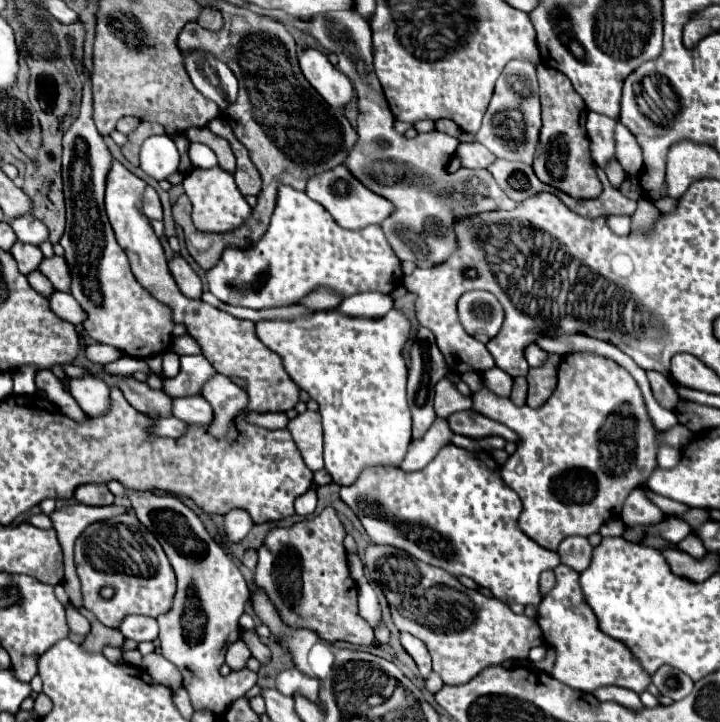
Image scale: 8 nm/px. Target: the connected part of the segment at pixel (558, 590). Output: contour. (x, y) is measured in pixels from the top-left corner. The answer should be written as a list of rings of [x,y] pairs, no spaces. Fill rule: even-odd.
[[[562,563],[554,569],[554,573],[556,584],[541,600],[537,613],[545,641],[557,651],[553,677],[573,689],[587,693],[593,693],[595,689],[605,685],[625,687],[635,693],[645,691],[651,683],[651,677],[641,671],[643,667],[639,665],[639,661],[635,661],[635,657],[623,643],[607,637],[599,629],[595,613],[585,603],[579,584],[579,573]]]

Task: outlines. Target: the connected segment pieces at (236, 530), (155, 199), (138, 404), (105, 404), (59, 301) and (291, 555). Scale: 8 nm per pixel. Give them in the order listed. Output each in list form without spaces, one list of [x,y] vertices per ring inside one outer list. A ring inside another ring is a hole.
[[[233,509],[225,515],[225,539],[231,543],[239,543],[253,527],[253,521],[247,511],[243,509]]]
[[[147,187],[143,193],[143,213],[147,219],[163,219],[163,209],[161,209],[161,201],[159,195],[153,187]]]
[[[123,377],[117,387],[139,413],[145,413],[149,417],[171,415],[171,397],[165,391],[155,391],[147,383],[139,383],[133,377]]]
[[[95,375],[69,379],[69,393],[89,417],[99,417],[109,409],[109,387]]]
[[[55,291],[49,297],[49,307],[57,317],[61,317],[73,325],[81,325],[85,321],[85,311],[81,309],[81,305],[77,305],[77,301],[71,297],[71,293]]]
[[[333,507],[293,527],[269,531],[259,549],[255,585],[269,595],[269,601],[273,601],[289,627],[309,629],[329,643],[347,641],[351,645],[371,645],[375,635],[357,611],[357,585],[347,571],[343,537],[345,529]]]

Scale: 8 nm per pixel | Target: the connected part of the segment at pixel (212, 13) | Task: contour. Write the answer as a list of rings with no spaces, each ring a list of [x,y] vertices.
[[[203,7],[201,15],[199,15],[199,21],[197,21],[201,27],[205,29],[211,29],[211,31],[217,31],[223,27],[223,17],[217,9],[211,9],[211,7]]]

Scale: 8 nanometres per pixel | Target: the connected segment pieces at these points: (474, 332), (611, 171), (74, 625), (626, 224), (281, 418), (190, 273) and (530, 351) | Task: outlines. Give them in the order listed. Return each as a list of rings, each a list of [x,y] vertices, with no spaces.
[[[467,291],[459,299],[459,319],[465,331],[481,343],[493,339],[503,323],[503,307],[487,291]]]
[[[611,161],[605,167],[605,173],[607,173],[607,179],[609,179],[609,183],[611,183],[613,189],[619,189],[621,183],[625,181],[625,171],[623,171],[623,167],[617,161]]]
[[[67,609],[67,623],[69,623],[69,631],[73,631],[73,633],[87,635],[91,629],[91,623],[81,613],[77,613],[75,609]]]
[[[611,215],[607,219],[607,223],[615,235],[629,235],[631,233],[631,217],[629,215]]]
[[[249,413],[249,417],[245,419],[251,421],[253,425],[267,427],[267,429],[285,429],[289,423],[285,413]]]
[[[175,255],[171,261],[169,261],[169,271],[173,275],[173,279],[177,281],[177,287],[179,291],[189,297],[189,299],[201,299],[201,279],[195,275],[195,271],[189,267],[189,263],[181,257],[181,255]]]
[[[531,343],[525,349],[525,359],[527,359],[529,367],[541,367],[545,363],[545,359],[547,359],[547,353],[541,347],[537,347],[535,343]]]

